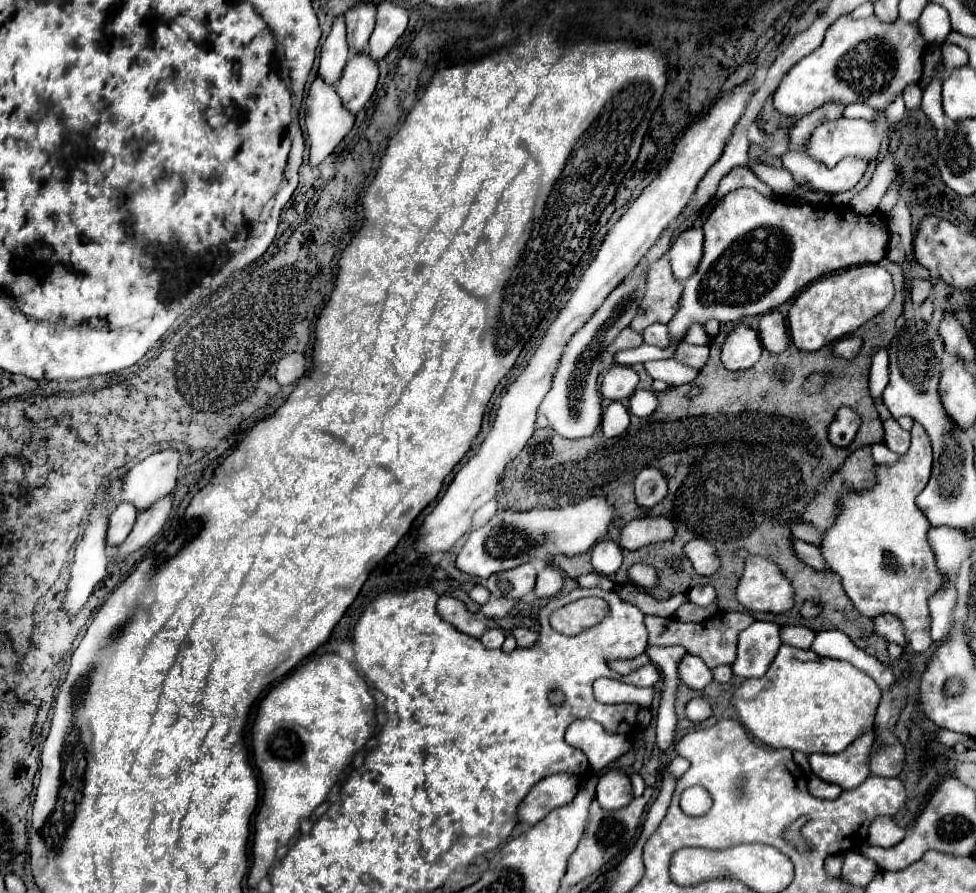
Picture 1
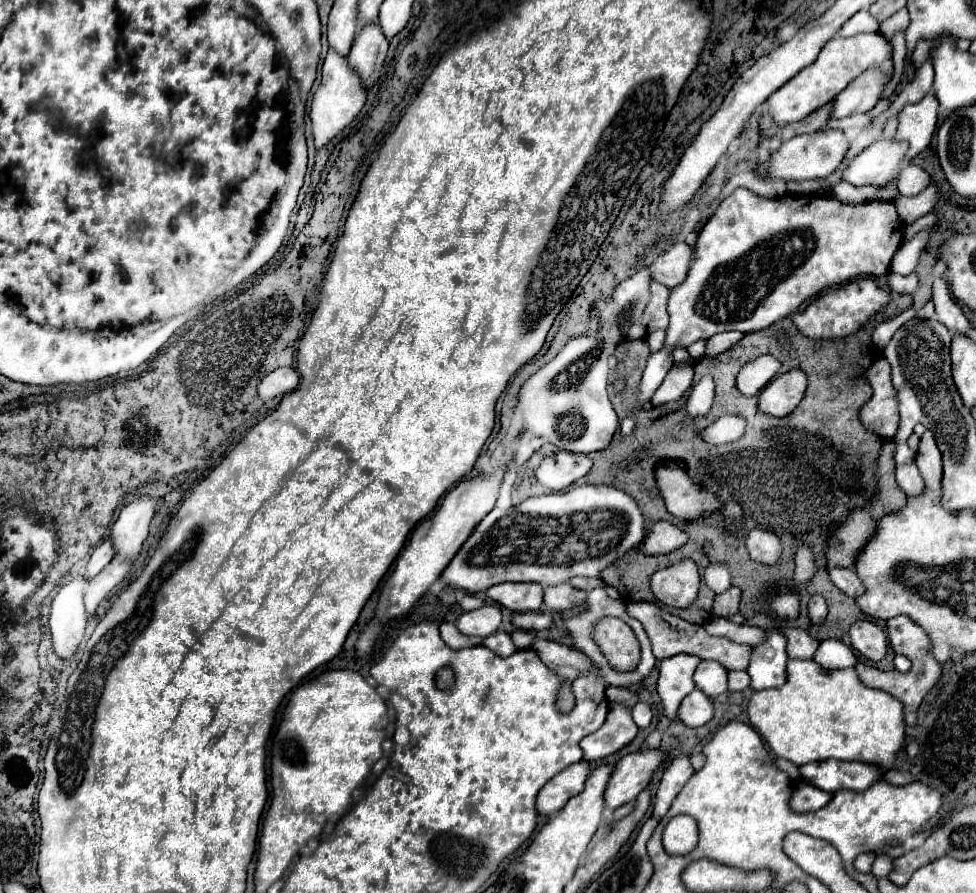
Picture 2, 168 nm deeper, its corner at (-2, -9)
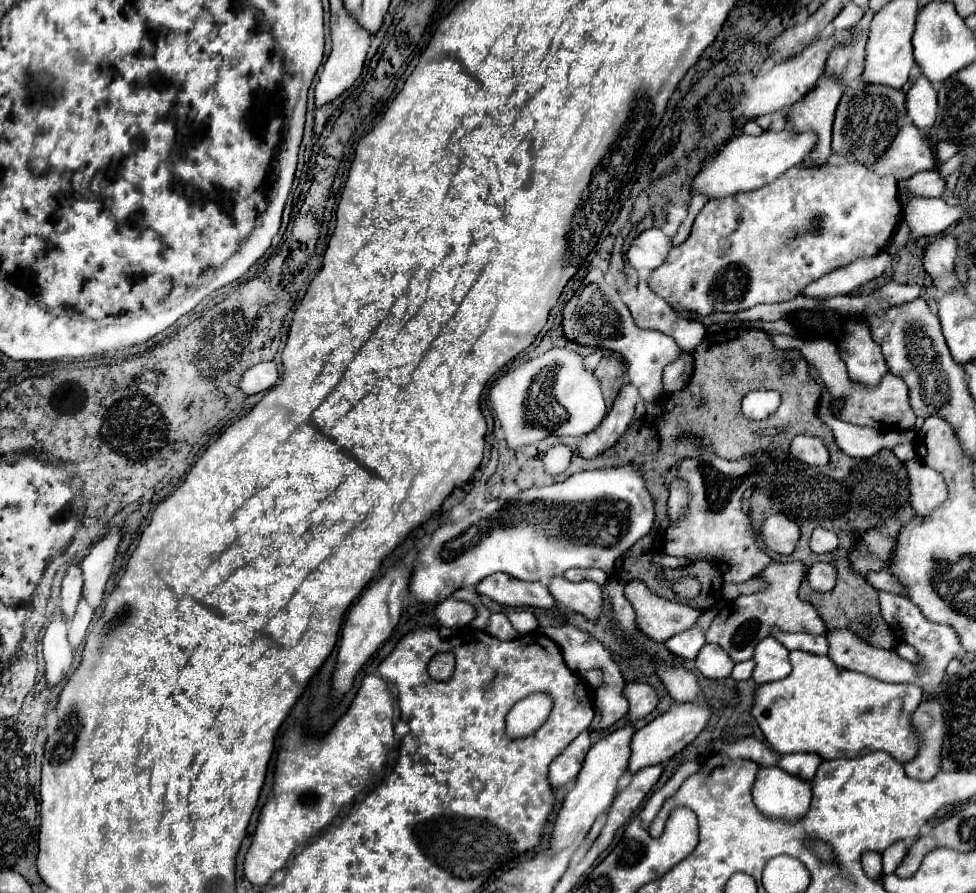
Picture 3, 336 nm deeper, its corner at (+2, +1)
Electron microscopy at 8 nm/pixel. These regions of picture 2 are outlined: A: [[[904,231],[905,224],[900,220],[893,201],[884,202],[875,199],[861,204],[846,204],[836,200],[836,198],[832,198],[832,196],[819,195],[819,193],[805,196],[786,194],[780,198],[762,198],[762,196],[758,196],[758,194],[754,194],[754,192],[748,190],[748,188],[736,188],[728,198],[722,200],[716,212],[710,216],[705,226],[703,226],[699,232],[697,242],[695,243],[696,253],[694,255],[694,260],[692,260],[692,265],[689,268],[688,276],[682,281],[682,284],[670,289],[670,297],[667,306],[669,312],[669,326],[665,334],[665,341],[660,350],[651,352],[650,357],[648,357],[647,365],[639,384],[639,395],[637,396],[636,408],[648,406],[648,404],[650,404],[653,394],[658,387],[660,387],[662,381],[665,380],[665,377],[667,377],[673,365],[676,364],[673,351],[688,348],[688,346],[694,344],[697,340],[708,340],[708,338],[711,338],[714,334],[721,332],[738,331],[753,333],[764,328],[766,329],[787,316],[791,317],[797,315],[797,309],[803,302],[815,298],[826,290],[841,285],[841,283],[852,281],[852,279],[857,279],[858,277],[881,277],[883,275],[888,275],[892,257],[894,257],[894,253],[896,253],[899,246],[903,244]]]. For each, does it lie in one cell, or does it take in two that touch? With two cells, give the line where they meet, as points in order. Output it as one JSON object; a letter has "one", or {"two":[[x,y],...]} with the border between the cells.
{"A":"one"}

